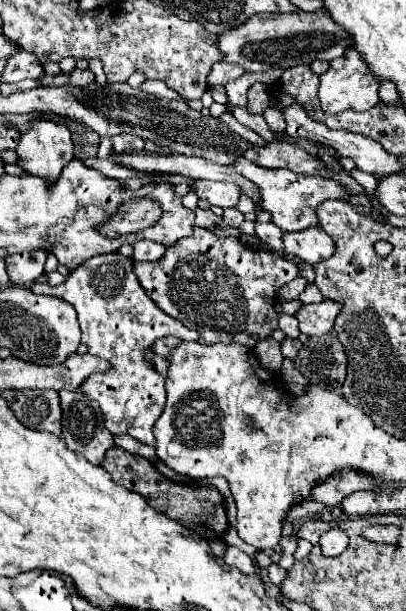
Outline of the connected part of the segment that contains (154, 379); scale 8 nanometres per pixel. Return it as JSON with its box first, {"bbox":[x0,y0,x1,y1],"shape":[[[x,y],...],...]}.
{"bbox":[30,253,198,445],"shape":[[[120,253],[88,259],[56,287],[48,287],[48,283],[34,283],[30,289],[40,295],[50,293],[68,301],[78,313],[82,343],[88,347],[88,353],[102,357],[112,365],[108,371],[94,373],[82,383],[82,391],[90,399],[98,401],[100,409],[104,411],[108,431],[112,435],[126,433],[140,443],[154,445],[156,439],[152,427],[164,411],[166,389],[162,375],[158,375],[150,361],[146,361],[146,349],[152,349],[156,339],[168,335],[178,337],[180,341],[198,341],[198,331],[184,327],[178,319],[158,309],[134,275],[134,261]]]}

